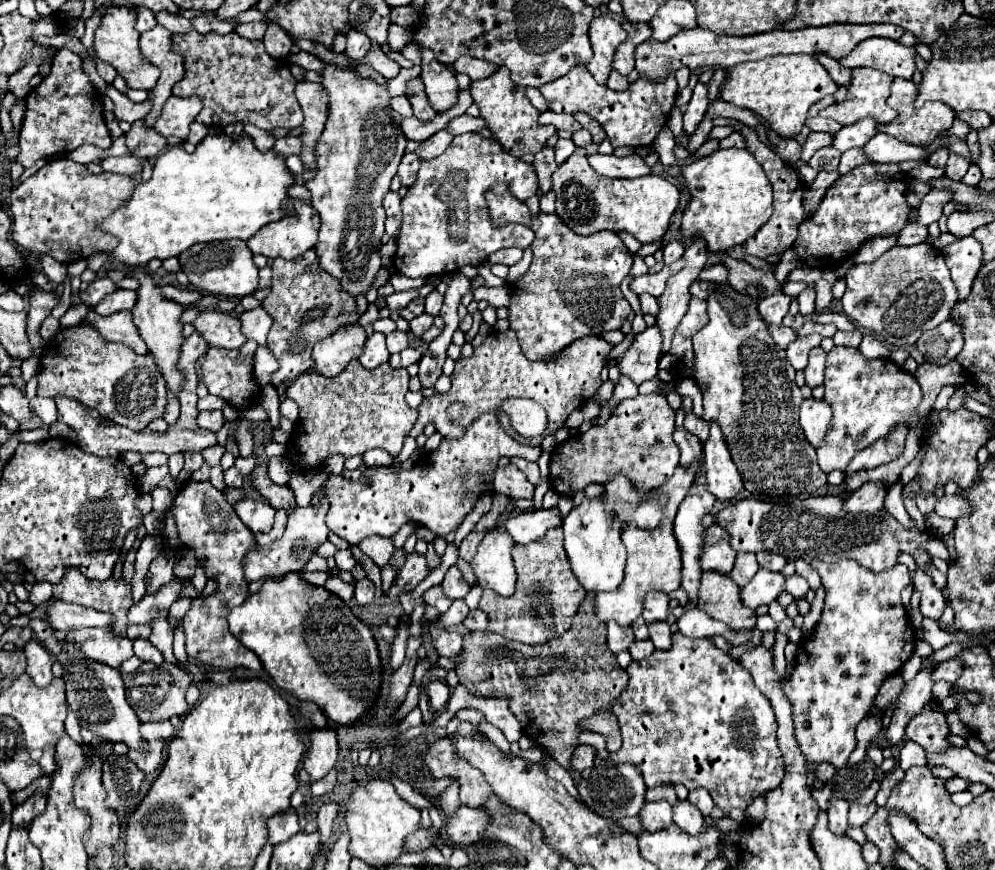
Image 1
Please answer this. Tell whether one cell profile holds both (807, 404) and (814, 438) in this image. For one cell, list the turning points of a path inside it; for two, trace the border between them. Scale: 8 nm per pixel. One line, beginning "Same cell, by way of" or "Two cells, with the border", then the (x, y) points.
Same cell, by way of (805, 411)

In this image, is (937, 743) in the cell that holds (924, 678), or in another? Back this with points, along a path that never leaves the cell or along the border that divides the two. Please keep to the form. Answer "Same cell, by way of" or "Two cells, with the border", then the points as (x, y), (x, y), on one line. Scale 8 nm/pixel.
Two cells, with the border (905, 739), (906, 725), (912, 720), (912, 717), (920, 713), (924, 705), (933, 700)

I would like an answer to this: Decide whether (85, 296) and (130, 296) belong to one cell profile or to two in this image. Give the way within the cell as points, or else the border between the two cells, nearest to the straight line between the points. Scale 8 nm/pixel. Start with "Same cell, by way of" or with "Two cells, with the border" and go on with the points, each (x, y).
Two cells, with the border (93, 309), (96, 308), (96, 305), (100, 304), (100, 301), (104, 300), (104, 297), (107, 297), (110, 293), (115, 293), (117, 290)

